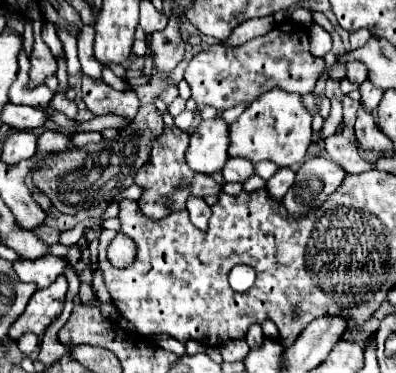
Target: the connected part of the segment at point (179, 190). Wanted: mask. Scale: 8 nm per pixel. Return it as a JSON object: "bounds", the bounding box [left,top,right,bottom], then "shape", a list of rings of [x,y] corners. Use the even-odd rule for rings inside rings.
{"bounds":[135,126,223,220],"shape":[[[165,126],[161,136],[157,138],[157,142],[153,144],[151,164],[143,166],[137,172],[135,182],[145,188],[143,196],[139,198],[139,206],[141,206],[143,214],[147,214],[153,220],[163,218],[177,210],[185,210],[185,202],[189,196],[203,198],[207,194],[219,194],[223,190],[223,184],[219,184],[219,182],[211,180],[211,176],[199,174],[187,166],[187,162],[185,162],[187,142],[189,142],[189,134],[185,130],[181,130],[177,126]]]}

